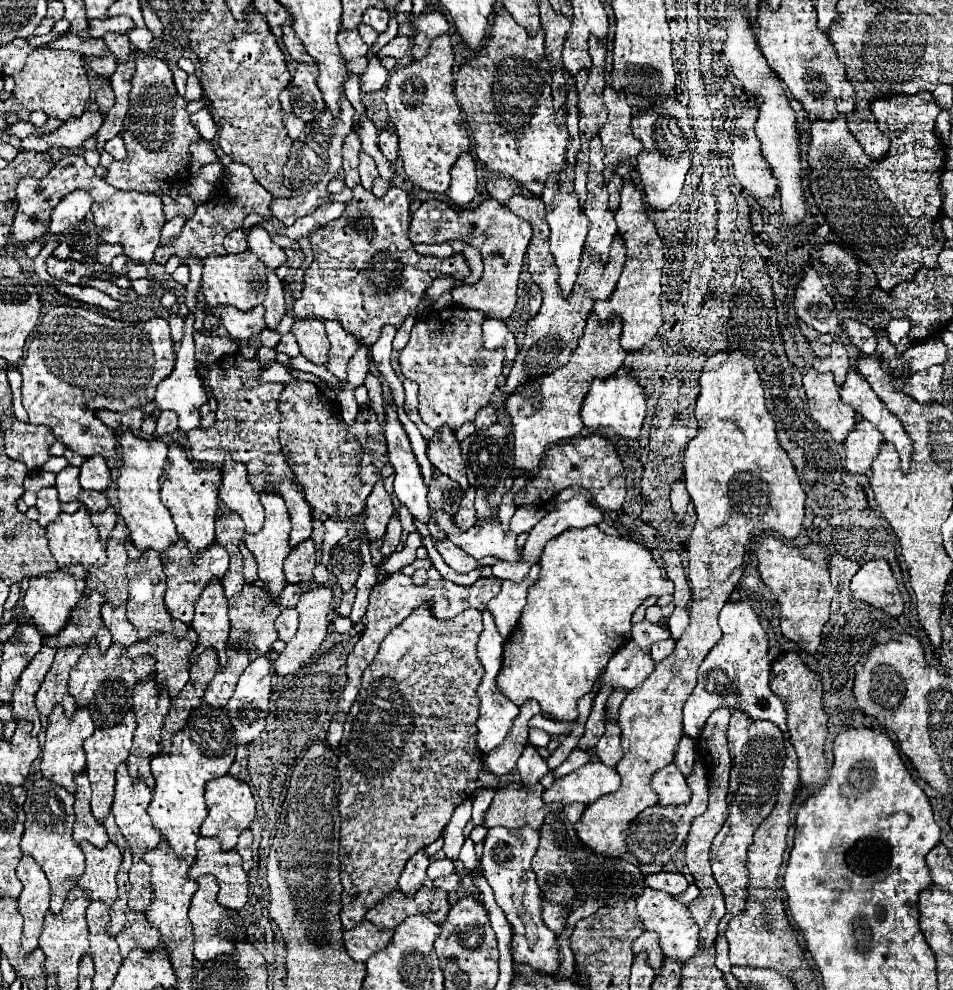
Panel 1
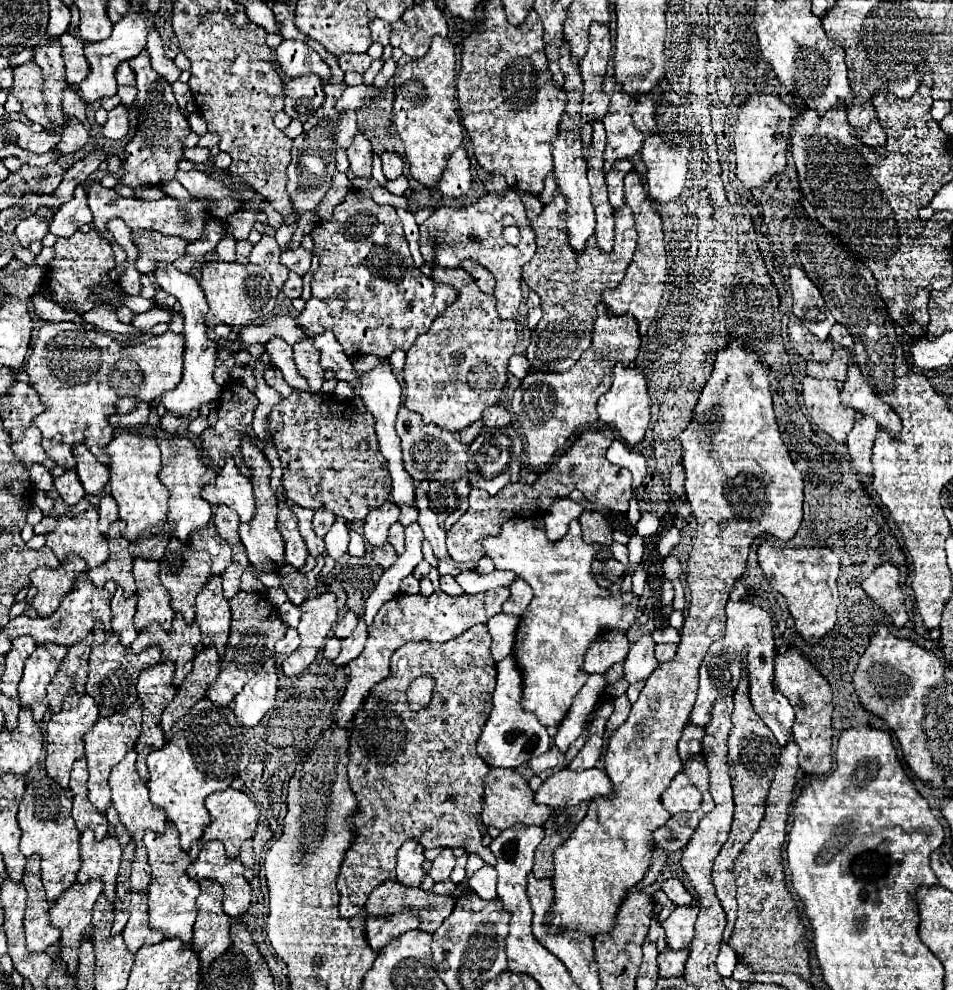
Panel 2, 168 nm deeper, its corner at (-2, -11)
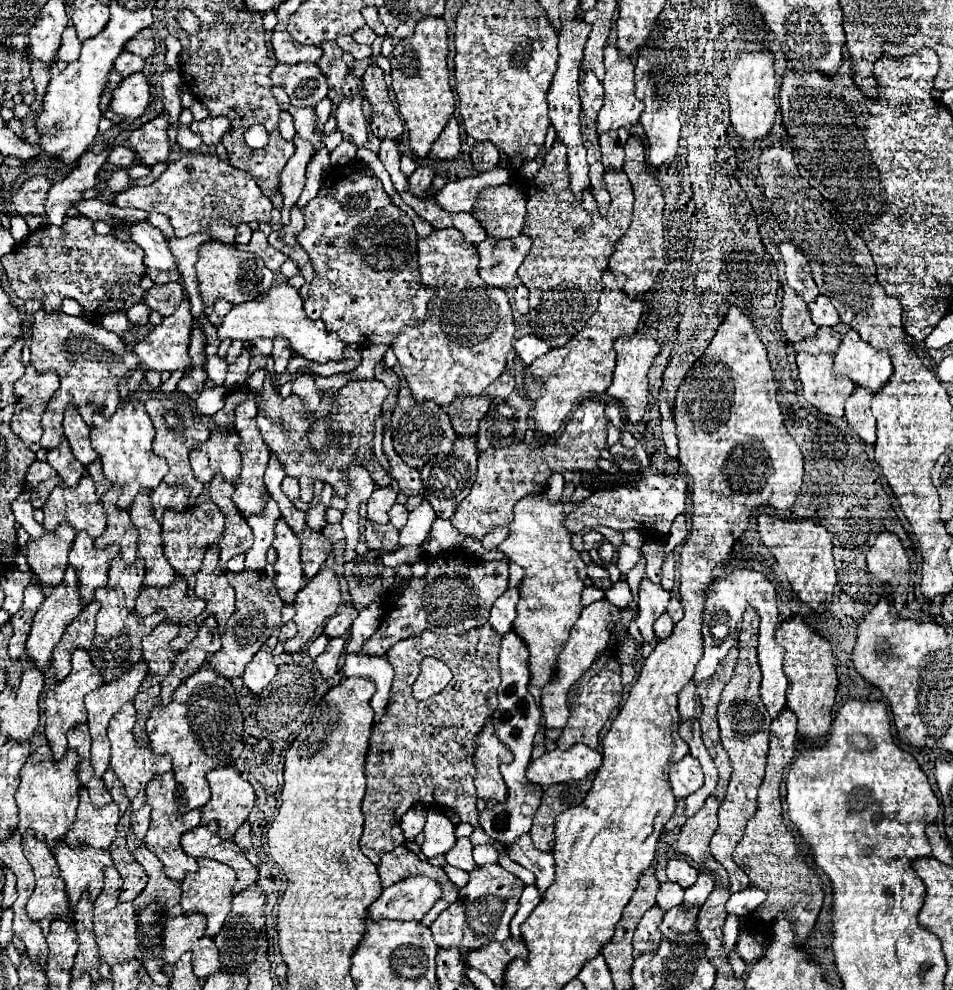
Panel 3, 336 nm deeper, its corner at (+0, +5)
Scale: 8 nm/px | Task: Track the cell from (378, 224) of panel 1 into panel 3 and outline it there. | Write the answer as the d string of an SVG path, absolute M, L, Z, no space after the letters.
M347 164L347 166L335 166L329 170L325 182L321 184L319 194L305 206L303 210L305 214L305 228L303 232L297 236L297 242L305 248L305 252L309 254L313 266L315 266L315 278L309 286L309 298L303 302L303 308L307 312L307 316L311 320L323 320L327 330L337 332L337 336L345 342L345 344L359 344L361 348L367 348L371 344L391 344L391 340L395 340L395 336L401 332L403 326L409 324L421 324L421 320L425 320L425 312L427 312L427 304L429 300L437 294L437 288L425 288L421 286L421 272L419 272L419 264L417 264L417 232L413 226L413 220L399 208L393 204L393 200L385 194L381 180L363 164Z

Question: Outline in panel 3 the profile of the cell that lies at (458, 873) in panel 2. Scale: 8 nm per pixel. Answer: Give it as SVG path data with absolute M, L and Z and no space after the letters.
M459 838L457 844L445 854L447 864L471 872L473 868L477 868L477 864L475 864L475 860L473 860L473 856L471 856L471 850L473 850L473 846L471 846L469 838Z

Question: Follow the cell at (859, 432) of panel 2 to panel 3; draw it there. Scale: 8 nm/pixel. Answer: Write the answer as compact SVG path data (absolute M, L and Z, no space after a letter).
M855 388L845 403L845 418L852 430L863 442L875 444L875 418L871 414L873 394L867 388Z

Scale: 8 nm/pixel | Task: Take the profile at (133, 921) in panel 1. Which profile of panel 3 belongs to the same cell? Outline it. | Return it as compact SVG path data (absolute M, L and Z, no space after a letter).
M141 844L135 852L135 860L145 868L147 872L147 886L145 890L133 900L135 906L135 914L143 912L149 904L157 904L161 908L161 912L171 910L175 904L179 904L181 898L181 884L179 882L171 882L165 872L163 872L163 864L157 860L157 856L153 852L149 852L145 848L145 844Z

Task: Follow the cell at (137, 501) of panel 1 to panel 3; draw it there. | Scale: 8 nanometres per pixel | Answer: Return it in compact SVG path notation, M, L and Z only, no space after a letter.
M121 400L117 412L111 418L103 418L99 414L93 416L91 446L99 454L105 478L111 484L121 486L121 490L123 490L117 500L117 506L121 510L127 510L139 492L155 490L167 474L167 462L161 460L159 456L155 456L151 450L153 438L155 438L155 428L141 402Z

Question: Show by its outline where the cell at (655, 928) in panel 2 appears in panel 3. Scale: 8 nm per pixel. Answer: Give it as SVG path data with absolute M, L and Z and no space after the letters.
M665 882L661 884L659 888L659 894L657 894L657 906L667 912L671 908L675 908L677 904L683 902L683 888L679 884L673 884L673 882Z

